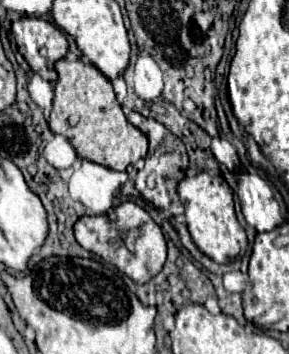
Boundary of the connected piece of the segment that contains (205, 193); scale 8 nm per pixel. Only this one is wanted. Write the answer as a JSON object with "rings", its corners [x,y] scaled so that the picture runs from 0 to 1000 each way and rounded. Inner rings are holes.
{"rings":[[[692,486],[678,497],[637,503],[616,520],[616,548],[644,588],[651,655],[664,667],[671,689],[692,701],[692,712],[706,712],[720,729],[734,729],[740,740],[761,740],[761,746],[796,740],[851,712],[858,678],[851,678],[844,644],[830,638],[824,616],[817,616],[817,599],[810,599],[810,565],[803,565],[810,542],[761,492],[727,497],[720,486]]]}

